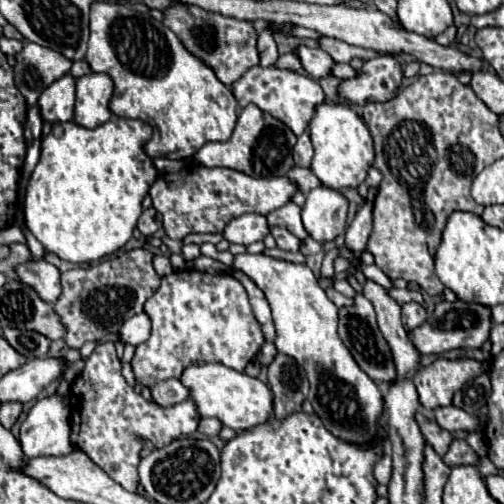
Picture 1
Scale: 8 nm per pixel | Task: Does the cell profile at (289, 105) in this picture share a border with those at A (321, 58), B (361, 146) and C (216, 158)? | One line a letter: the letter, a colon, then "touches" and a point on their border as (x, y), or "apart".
A: touches (311, 77)
B: touches (312, 114)
C: touches (272, 117)

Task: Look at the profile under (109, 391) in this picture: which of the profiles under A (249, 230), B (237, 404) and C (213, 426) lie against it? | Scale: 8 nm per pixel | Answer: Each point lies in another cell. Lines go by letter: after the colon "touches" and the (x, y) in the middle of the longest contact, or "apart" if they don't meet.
A: apart
B: touches (196, 406)
C: touches (197, 425)

